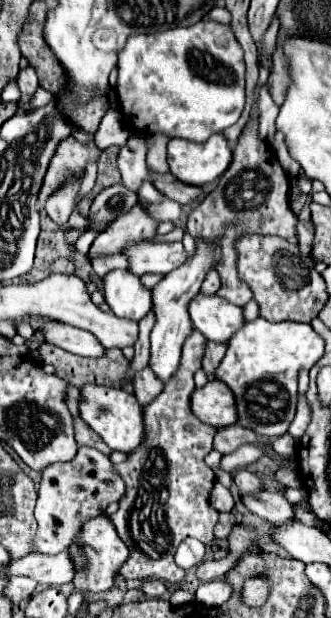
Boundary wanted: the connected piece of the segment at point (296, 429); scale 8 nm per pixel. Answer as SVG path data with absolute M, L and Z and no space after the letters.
M301 396L301 398L299 398L299 404L297 404L297 414L295 414L295 418L293 418L291 426L289 426L289 434L291 434L295 440L299 440L299 438L303 436L303 432L307 430L309 422L311 422L311 412L309 412L309 410L311 410L311 408L309 408L307 398Z

